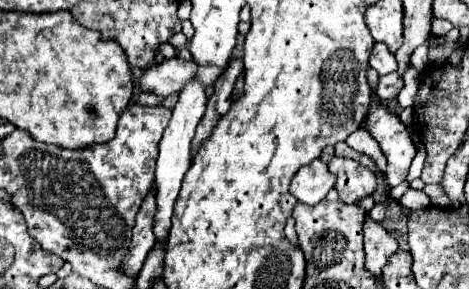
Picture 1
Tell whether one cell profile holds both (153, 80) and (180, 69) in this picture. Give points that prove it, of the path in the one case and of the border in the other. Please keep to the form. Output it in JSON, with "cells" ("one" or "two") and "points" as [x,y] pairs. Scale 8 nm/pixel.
{"cells":"one","points":[[166,72]]}

